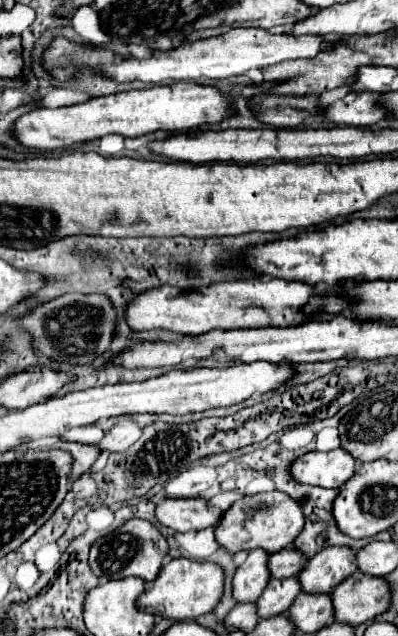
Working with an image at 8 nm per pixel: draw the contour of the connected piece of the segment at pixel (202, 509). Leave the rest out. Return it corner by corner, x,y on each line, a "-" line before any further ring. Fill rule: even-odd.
165,499
157,505
155,515
161,525
175,533
217,527
223,519
223,511
219,507
211,507
207,499

